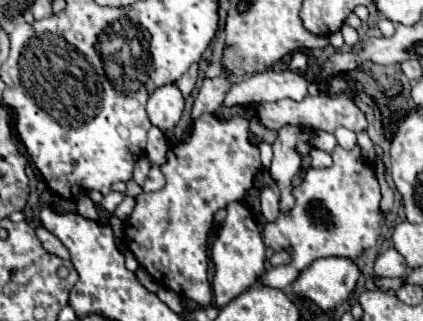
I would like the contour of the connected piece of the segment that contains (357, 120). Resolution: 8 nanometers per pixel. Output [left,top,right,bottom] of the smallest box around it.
[258,94,366,132]

